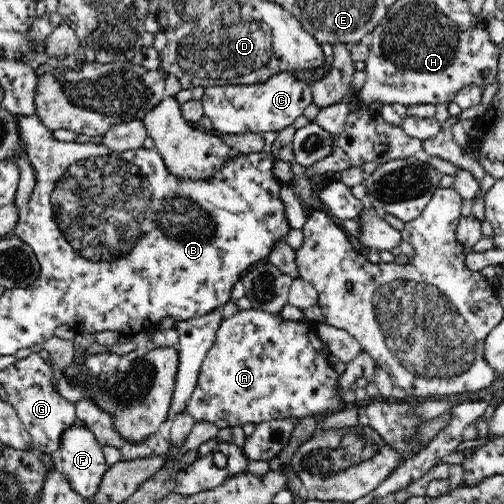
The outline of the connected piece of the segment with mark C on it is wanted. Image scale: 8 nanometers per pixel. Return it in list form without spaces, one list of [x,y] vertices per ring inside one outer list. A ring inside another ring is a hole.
[[[279,72],[262,84],[205,87],[201,103],[205,116],[214,125],[213,132],[220,136],[278,133],[304,115],[306,107],[313,103],[311,87],[311,83],[297,79],[290,72]]]

